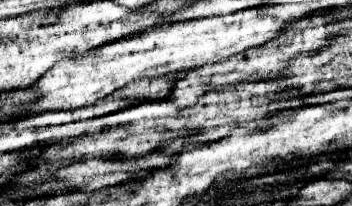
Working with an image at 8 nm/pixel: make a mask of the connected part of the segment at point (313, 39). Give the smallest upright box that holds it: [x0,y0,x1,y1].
[160,20,336,110]

